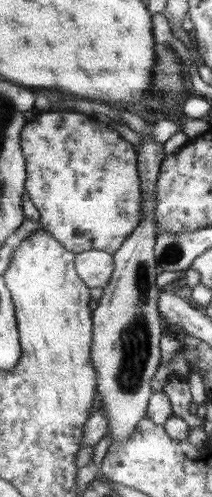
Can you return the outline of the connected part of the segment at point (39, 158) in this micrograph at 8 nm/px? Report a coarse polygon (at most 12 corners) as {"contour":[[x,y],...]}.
{"contour":[[80,113],[26,122],[25,190],[75,254],[142,219],[136,148]]}

